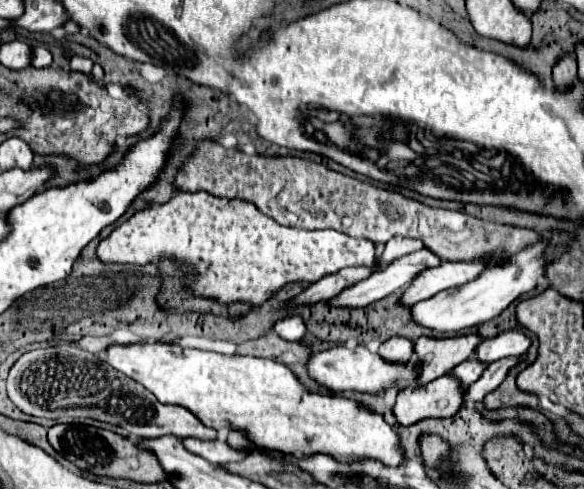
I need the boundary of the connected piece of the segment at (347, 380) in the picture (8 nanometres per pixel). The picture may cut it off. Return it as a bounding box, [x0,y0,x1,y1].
[306,346,418,394]

